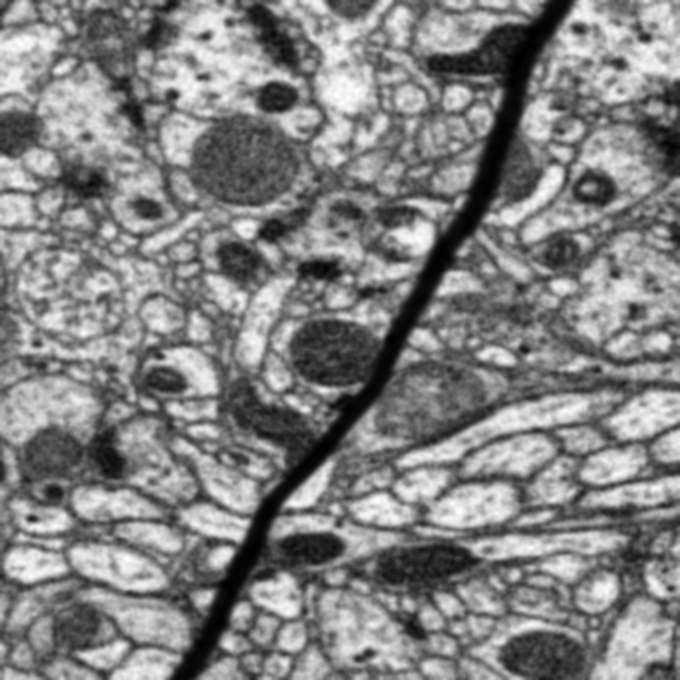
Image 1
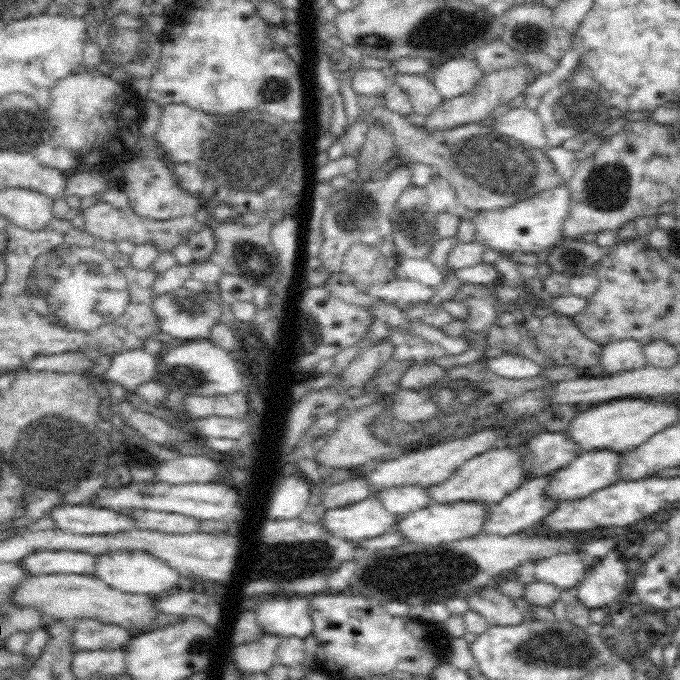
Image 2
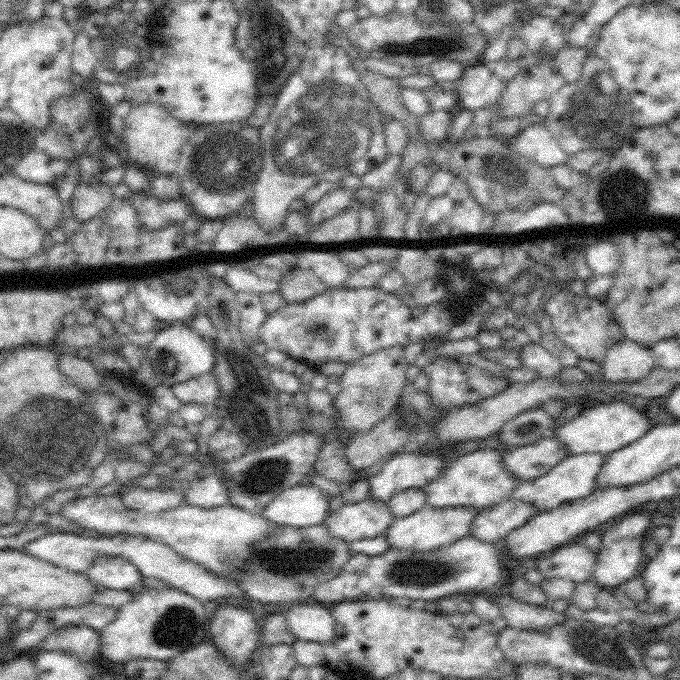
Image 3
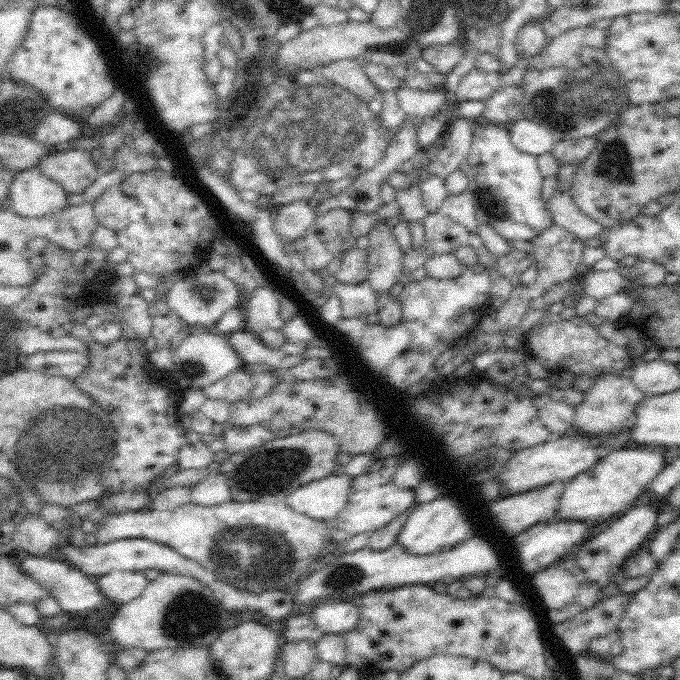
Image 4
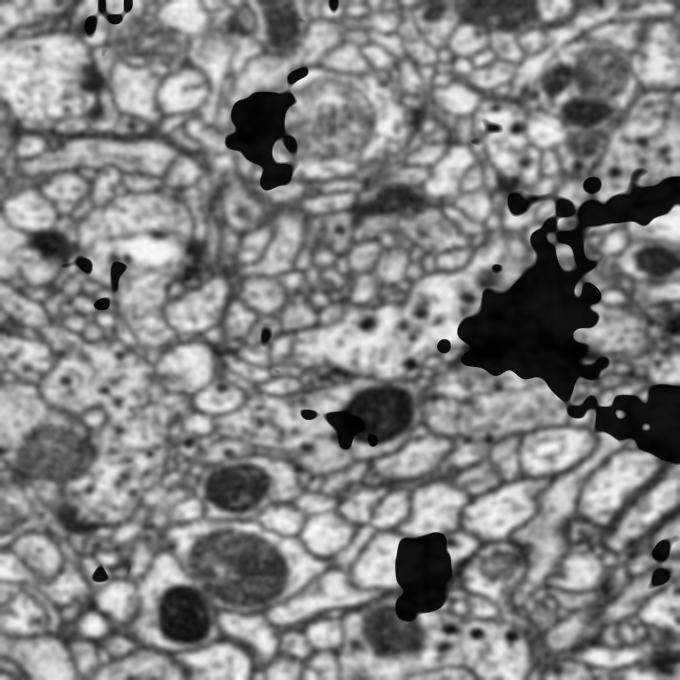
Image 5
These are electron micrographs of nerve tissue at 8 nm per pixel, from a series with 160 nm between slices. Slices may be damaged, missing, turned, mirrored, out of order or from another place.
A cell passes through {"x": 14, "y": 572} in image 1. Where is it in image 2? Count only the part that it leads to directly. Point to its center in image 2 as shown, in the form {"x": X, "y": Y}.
{"x": 67, "y": 562}

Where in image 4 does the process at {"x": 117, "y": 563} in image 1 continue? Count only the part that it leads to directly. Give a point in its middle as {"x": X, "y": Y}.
{"x": 123, "y": 588}

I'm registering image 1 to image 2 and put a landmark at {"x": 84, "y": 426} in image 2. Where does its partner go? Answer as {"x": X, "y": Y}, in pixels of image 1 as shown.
{"x": 85, "y": 431}

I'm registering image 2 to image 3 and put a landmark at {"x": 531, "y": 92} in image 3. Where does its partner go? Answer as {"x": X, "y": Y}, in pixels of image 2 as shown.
{"x": 514, "y": 77}

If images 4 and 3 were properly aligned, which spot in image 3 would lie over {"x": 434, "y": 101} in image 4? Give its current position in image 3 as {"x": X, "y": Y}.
{"x": 447, "y": 103}

